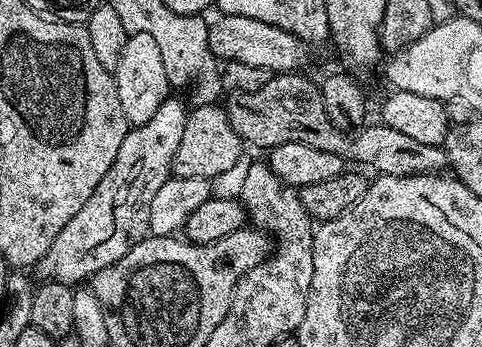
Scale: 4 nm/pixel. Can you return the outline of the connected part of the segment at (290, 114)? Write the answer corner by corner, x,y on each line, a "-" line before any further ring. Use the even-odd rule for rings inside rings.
299,71
273,74
262,90
233,92
227,97
230,126
234,126
245,145
271,150
286,142
302,142
302,146
338,154
345,162
353,160
356,164
365,164
381,176
431,176
448,168
448,156
443,147
426,146
407,134
398,134
398,130
388,128
383,122
369,123
349,133
336,128
326,114
317,81
300,75
304,74

